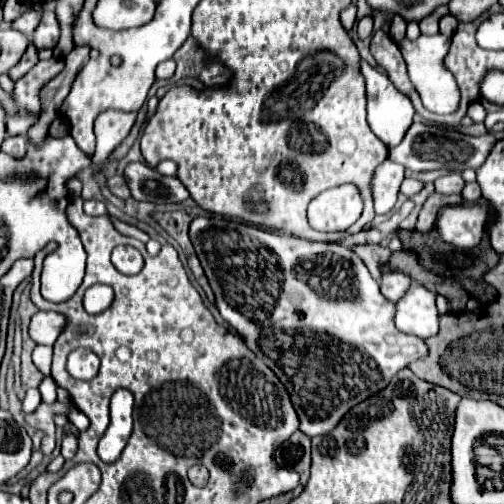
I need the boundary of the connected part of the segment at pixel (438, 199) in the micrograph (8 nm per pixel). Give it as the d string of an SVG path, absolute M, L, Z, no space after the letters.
M433 193L421 213L419 213L419 221L417 221L417 231L419 233L429 233L431 229L435 229L435 219L437 219L437 213L441 207L445 205L461 205L463 203L463 197L461 195L441 195L441 193Z

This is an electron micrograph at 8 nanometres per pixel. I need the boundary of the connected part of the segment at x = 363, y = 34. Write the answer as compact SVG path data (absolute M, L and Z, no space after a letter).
M373 14L367 15L357 22L359 39L364 40L373 32Z

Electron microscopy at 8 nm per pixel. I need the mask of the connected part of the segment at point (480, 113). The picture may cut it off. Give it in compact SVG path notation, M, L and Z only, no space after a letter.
M475 102L469 106L467 116L469 116L474 122L483 123L485 117L487 117L487 111L485 111L485 107L483 107L481 103Z

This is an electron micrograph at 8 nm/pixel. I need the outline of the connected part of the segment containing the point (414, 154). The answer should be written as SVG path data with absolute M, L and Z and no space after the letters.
M413 123L401 141L399 147L389 151L389 159L403 165L405 169L411 171L433 171L433 169L449 169L449 171L461 171L461 169L479 169L487 155L491 153L495 145L493 135L483 135L483 137L471 137L463 135L455 129L449 127L439 127L439 125L427 125L427 123Z

